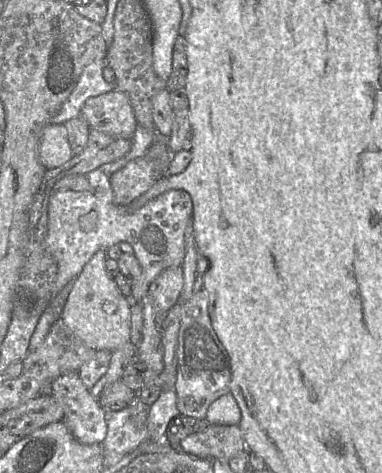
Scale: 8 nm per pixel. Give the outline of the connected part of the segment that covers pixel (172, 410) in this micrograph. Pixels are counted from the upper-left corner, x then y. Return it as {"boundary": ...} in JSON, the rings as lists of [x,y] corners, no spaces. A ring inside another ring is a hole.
{"boundary":[[[164,371],[160,375],[163,391],[158,400],[151,406],[148,418],[149,441],[166,443],[166,432],[169,423],[180,415],[177,408],[175,388],[164,386]]]}

